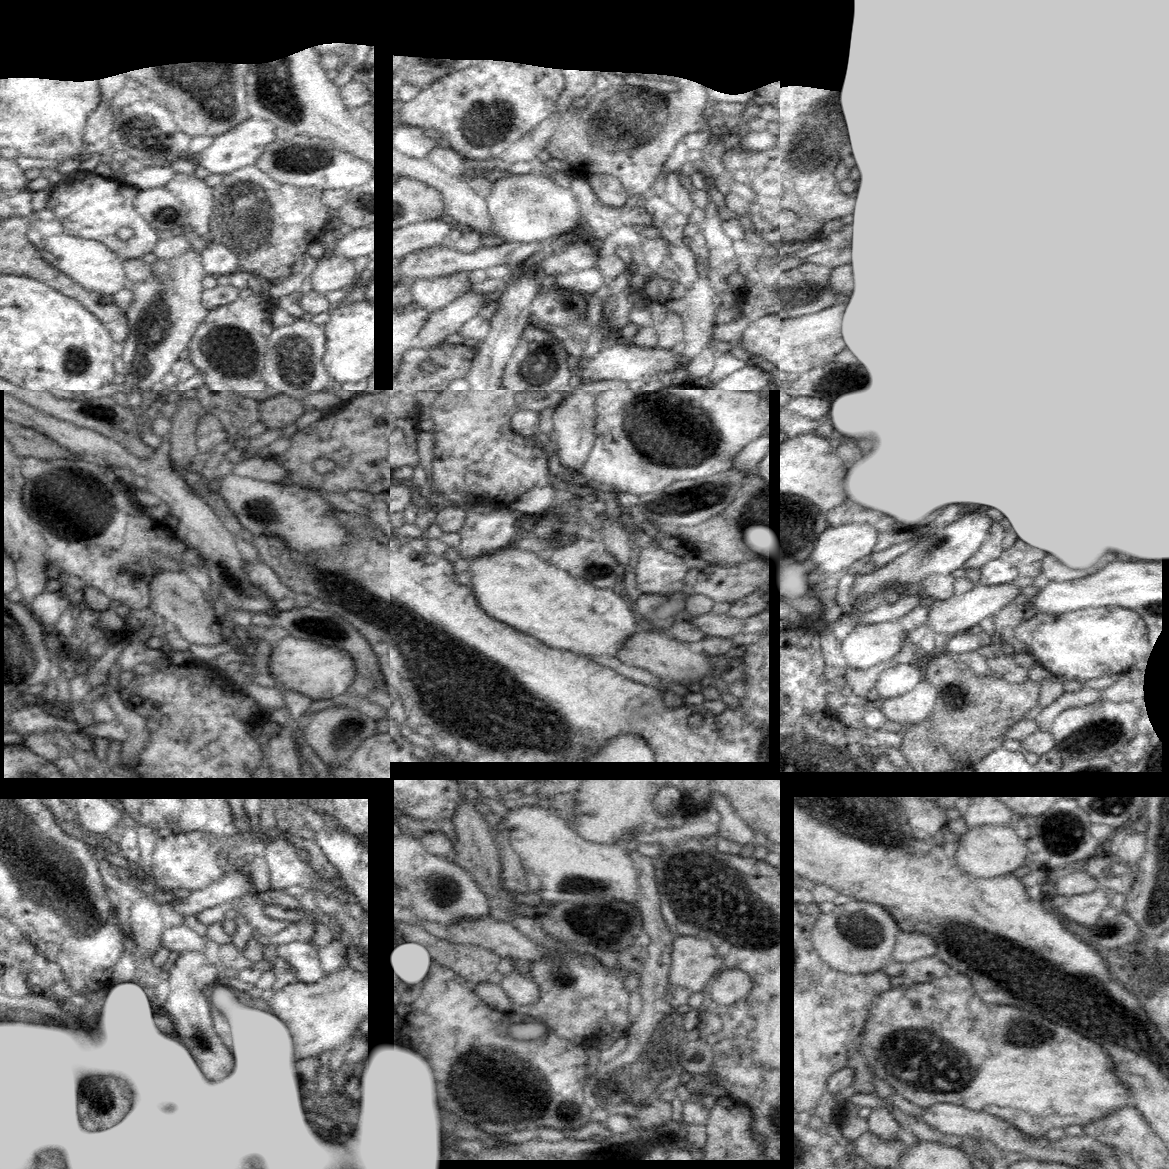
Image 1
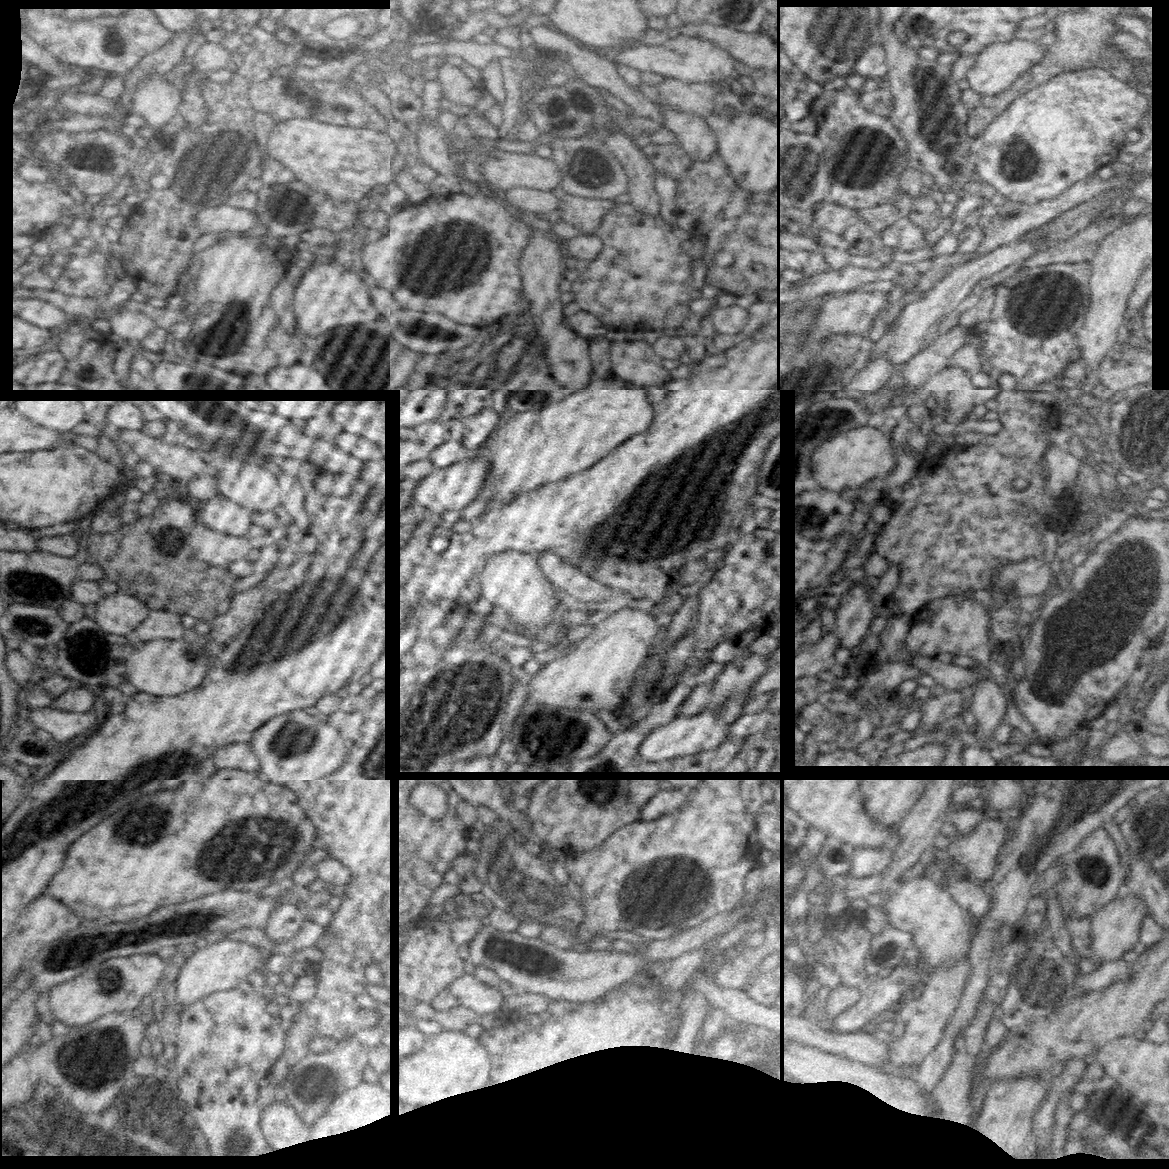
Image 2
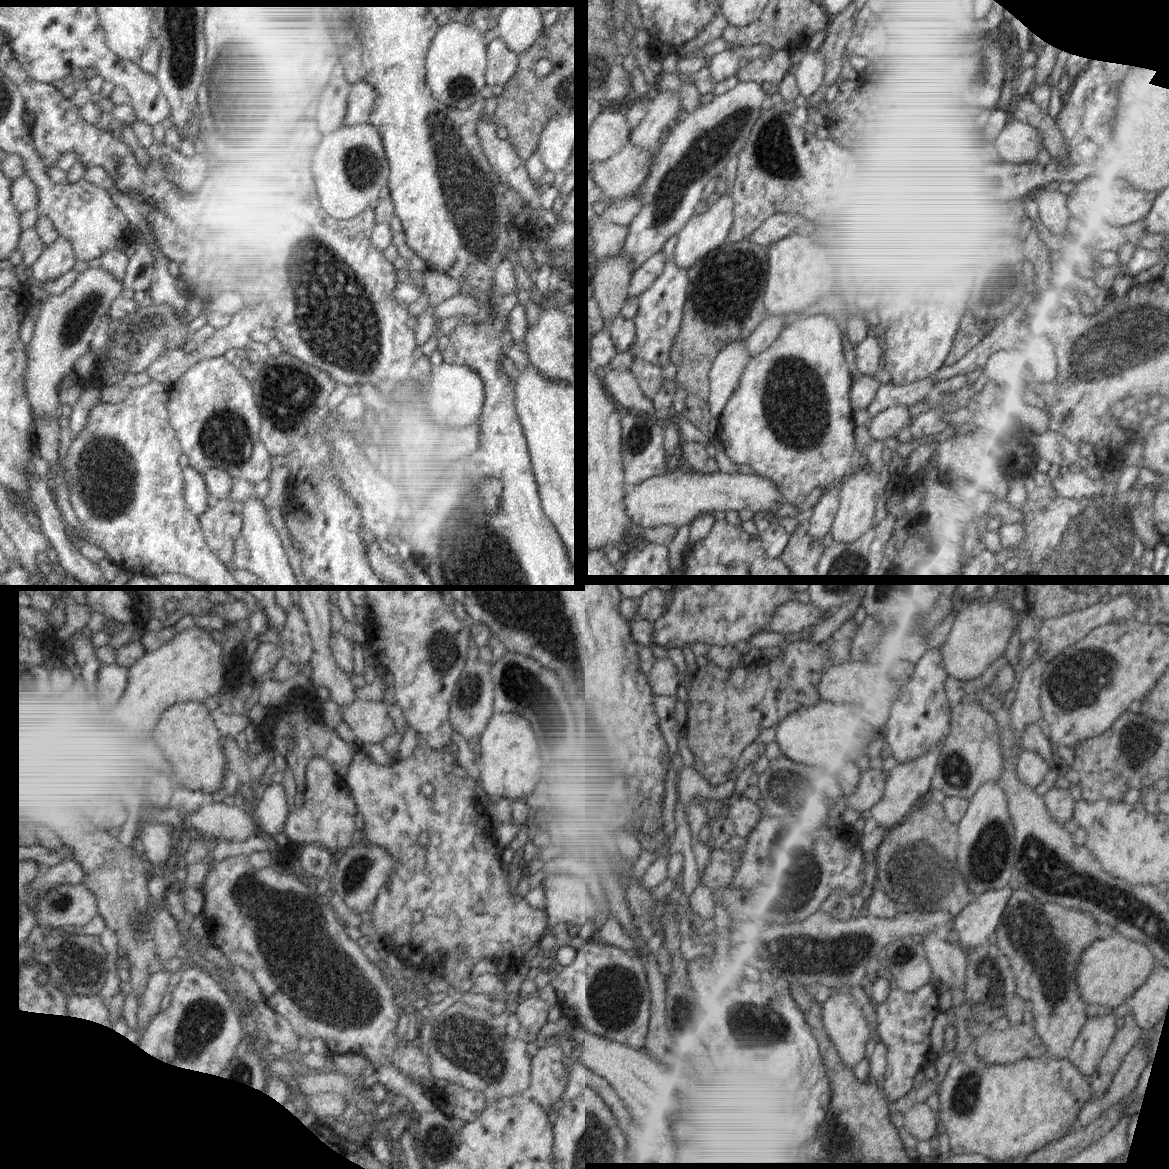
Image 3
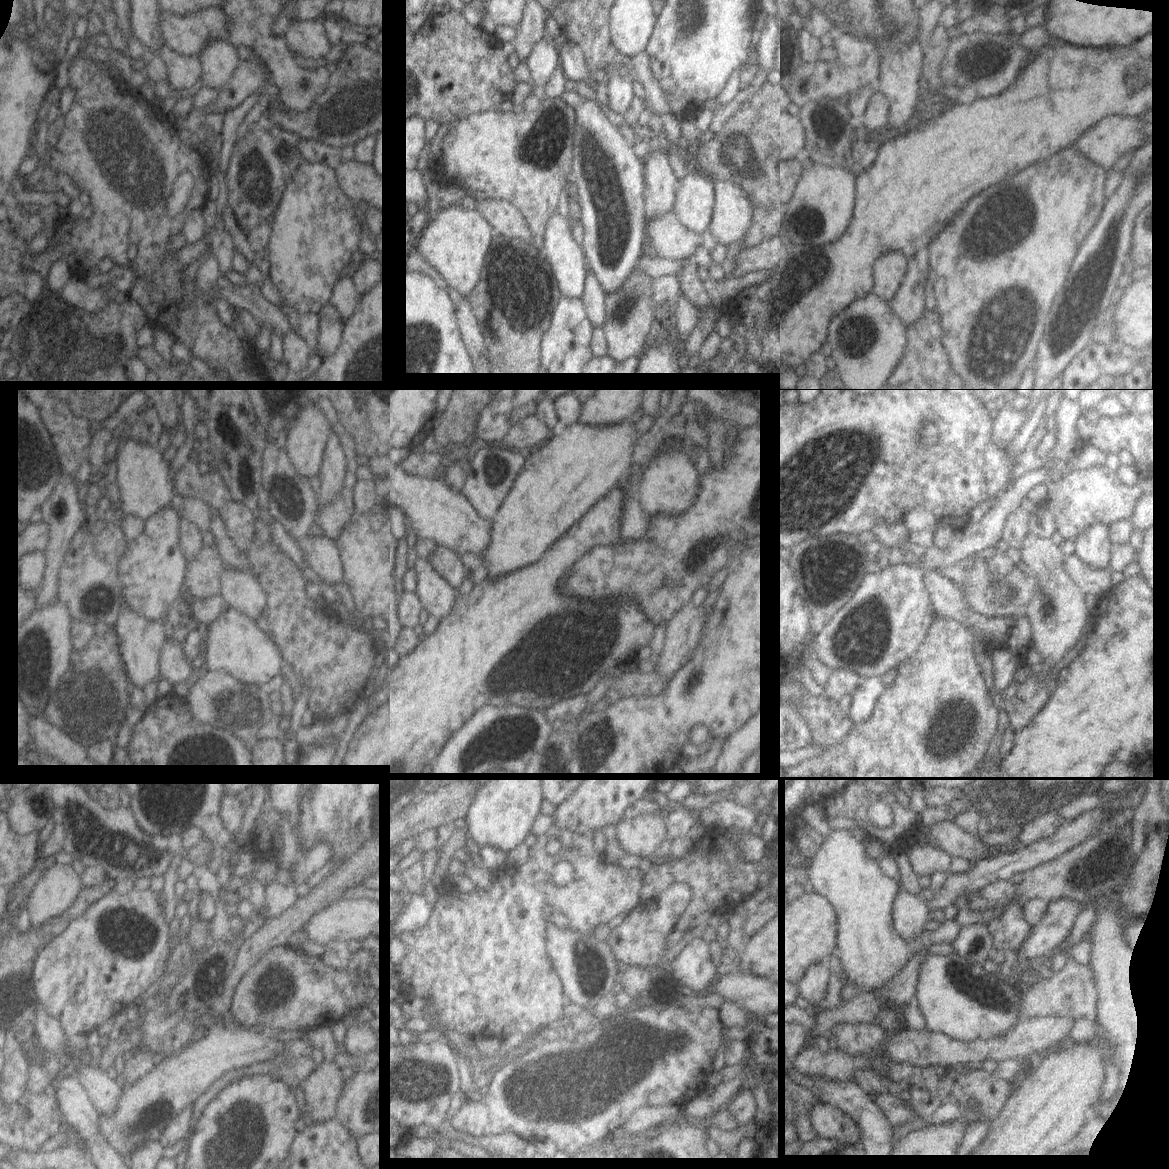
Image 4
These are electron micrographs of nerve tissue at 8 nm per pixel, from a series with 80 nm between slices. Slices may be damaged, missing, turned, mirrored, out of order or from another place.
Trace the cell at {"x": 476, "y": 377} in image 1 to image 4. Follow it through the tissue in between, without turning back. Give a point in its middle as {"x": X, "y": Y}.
{"x": 324, "y": 556}

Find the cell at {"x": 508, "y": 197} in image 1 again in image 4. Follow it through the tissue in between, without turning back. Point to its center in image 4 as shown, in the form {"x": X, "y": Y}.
{"x": 143, "y": 473}

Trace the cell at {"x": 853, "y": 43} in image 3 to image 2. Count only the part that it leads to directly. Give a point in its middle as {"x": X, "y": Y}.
{"x": 84, "y": 277}

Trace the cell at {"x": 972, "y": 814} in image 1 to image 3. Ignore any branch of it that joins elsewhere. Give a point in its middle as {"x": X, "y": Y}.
{"x": 502, "y": 62}

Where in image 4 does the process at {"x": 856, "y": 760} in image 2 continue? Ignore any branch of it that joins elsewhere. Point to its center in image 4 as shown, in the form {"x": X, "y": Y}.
{"x": 872, "y": 952}

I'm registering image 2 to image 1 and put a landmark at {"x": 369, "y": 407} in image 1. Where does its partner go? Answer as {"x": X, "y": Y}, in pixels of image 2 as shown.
{"x": 760, "y": 210}

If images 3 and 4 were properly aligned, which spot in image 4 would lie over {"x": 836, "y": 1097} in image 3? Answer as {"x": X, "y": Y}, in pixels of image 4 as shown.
{"x": 29, "y": 962}

